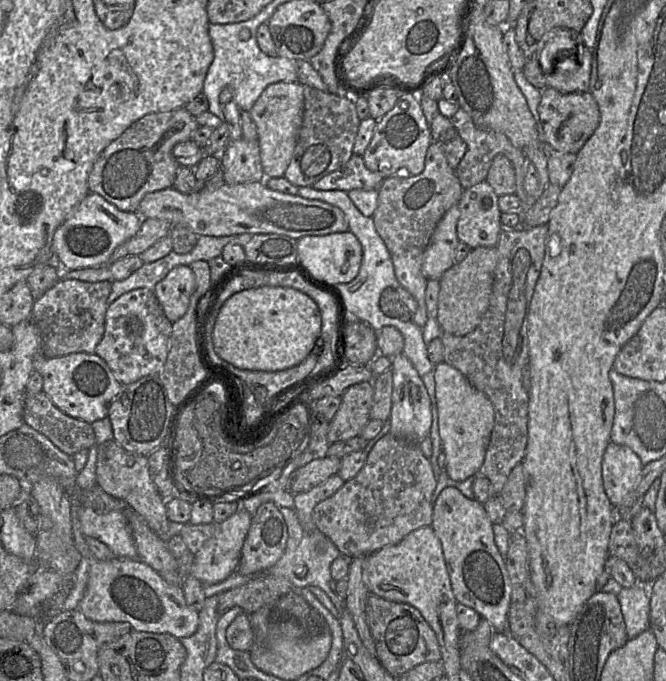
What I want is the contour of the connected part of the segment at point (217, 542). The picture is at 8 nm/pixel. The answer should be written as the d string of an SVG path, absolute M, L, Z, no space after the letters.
M240 507L233 515L220 524L215 524L214 534L194 554L194 560L189 575L195 577L203 584L215 584L225 580L237 570L242 546L248 533L252 515Z

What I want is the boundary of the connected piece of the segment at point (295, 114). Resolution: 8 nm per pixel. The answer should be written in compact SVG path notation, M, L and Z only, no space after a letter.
M277 82L267 86L249 114L257 128L261 164L266 177L282 177L291 161L304 112L304 87L299 82Z

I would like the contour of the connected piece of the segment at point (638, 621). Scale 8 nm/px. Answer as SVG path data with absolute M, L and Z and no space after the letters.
M636 583L633 587L623 588L617 599L629 639L649 629L650 591L646 586Z

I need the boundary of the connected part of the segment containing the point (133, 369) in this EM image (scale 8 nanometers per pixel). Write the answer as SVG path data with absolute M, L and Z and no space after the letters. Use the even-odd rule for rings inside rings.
M131 290L109 304L105 315L105 331L95 354L106 362L122 385L133 383L147 375L158 374L167 359L172 324L165 316L153 290Z

